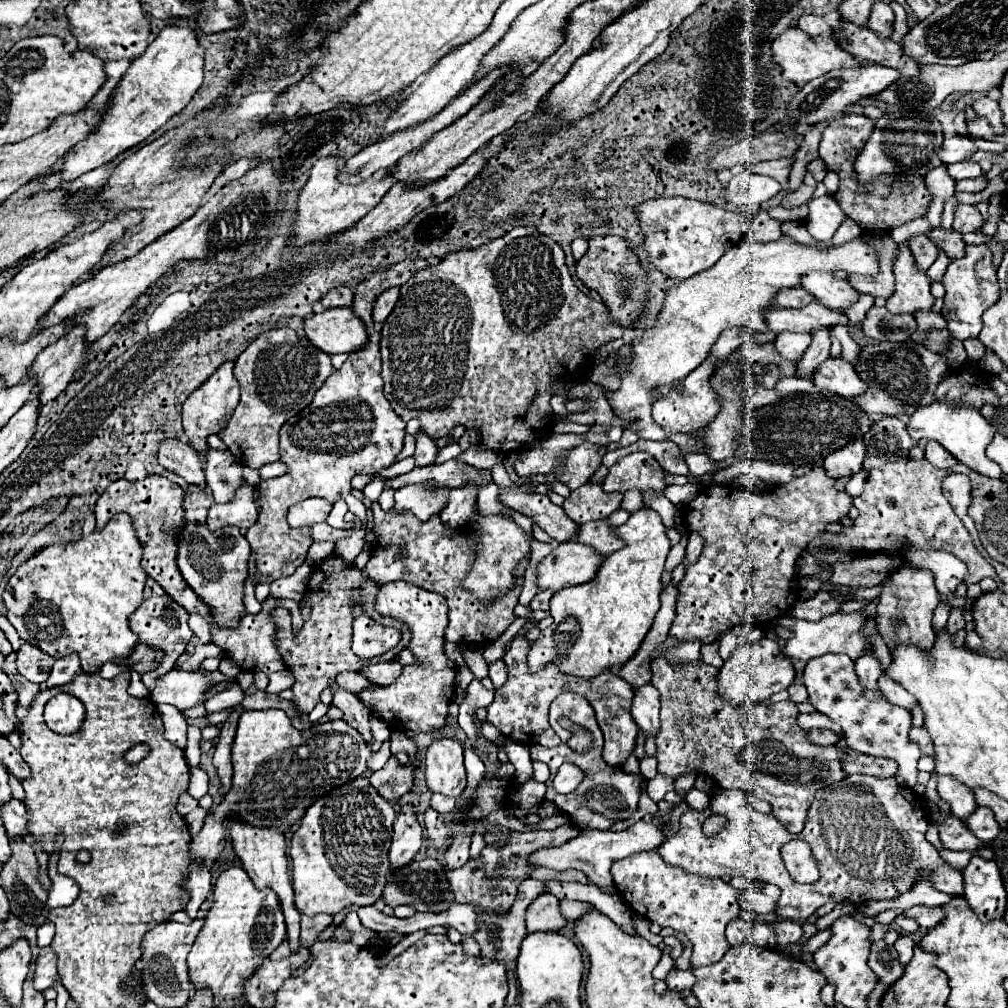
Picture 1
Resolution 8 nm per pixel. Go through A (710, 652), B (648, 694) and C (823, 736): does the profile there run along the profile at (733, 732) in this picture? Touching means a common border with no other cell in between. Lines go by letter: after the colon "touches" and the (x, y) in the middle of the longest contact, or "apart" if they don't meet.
A: touches (709, 664)
B: touches (659, 707)
C: touches (819, 744)

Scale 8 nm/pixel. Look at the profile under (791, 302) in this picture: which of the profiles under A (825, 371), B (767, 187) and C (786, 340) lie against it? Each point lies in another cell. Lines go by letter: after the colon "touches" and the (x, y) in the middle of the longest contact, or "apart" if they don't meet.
A: apart
B: apart
C: apart

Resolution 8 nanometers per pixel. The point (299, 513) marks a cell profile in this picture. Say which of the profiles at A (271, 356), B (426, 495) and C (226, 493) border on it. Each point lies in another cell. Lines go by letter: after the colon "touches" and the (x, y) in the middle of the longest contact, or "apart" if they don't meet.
A: apart
B: apart
C: apart

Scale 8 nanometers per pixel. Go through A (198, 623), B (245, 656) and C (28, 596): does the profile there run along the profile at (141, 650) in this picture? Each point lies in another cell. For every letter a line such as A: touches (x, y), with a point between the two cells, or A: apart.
A: apart
B: apart
C: touches (132, 652)

